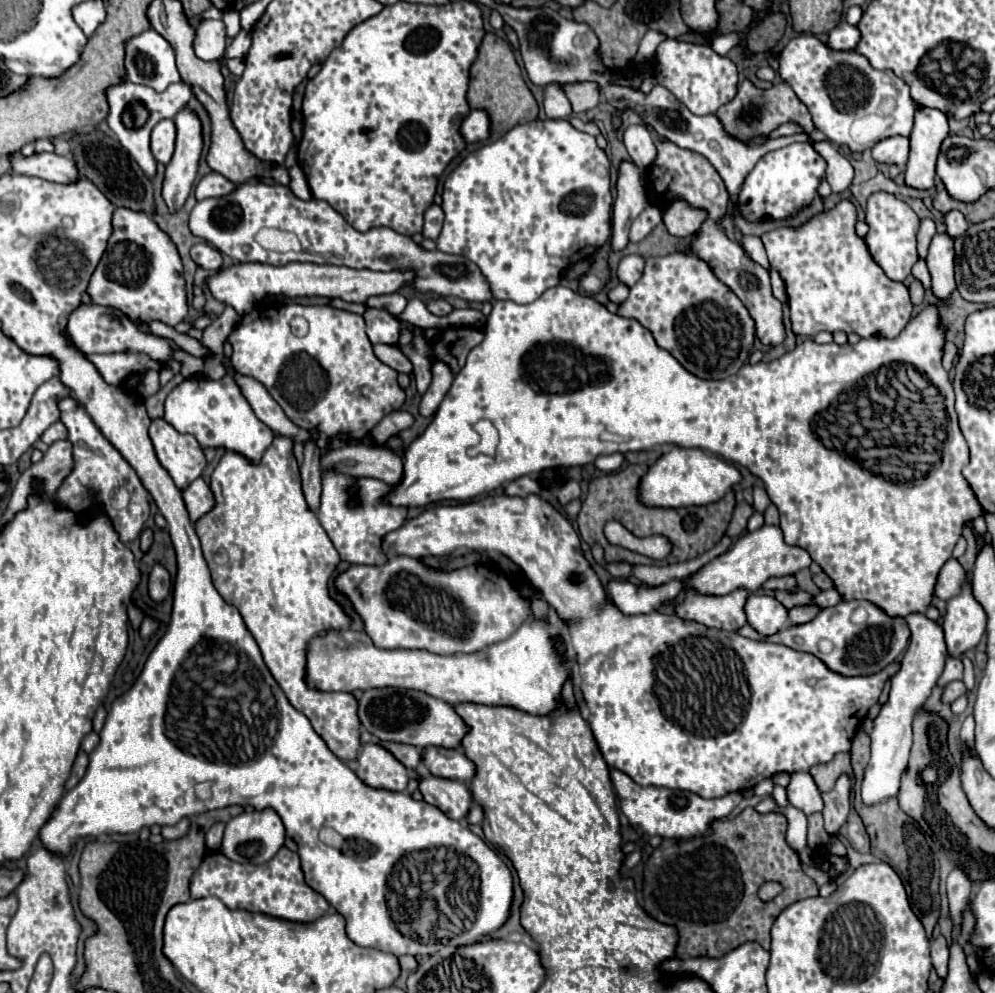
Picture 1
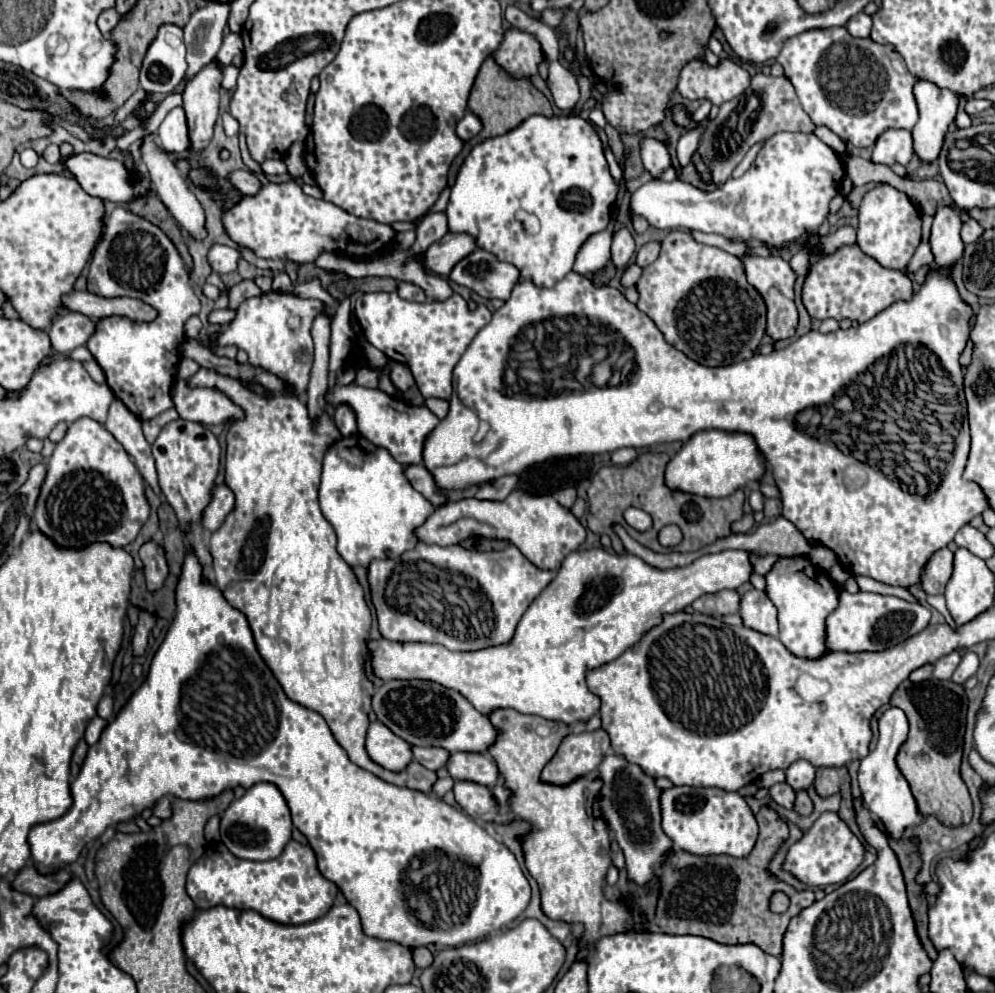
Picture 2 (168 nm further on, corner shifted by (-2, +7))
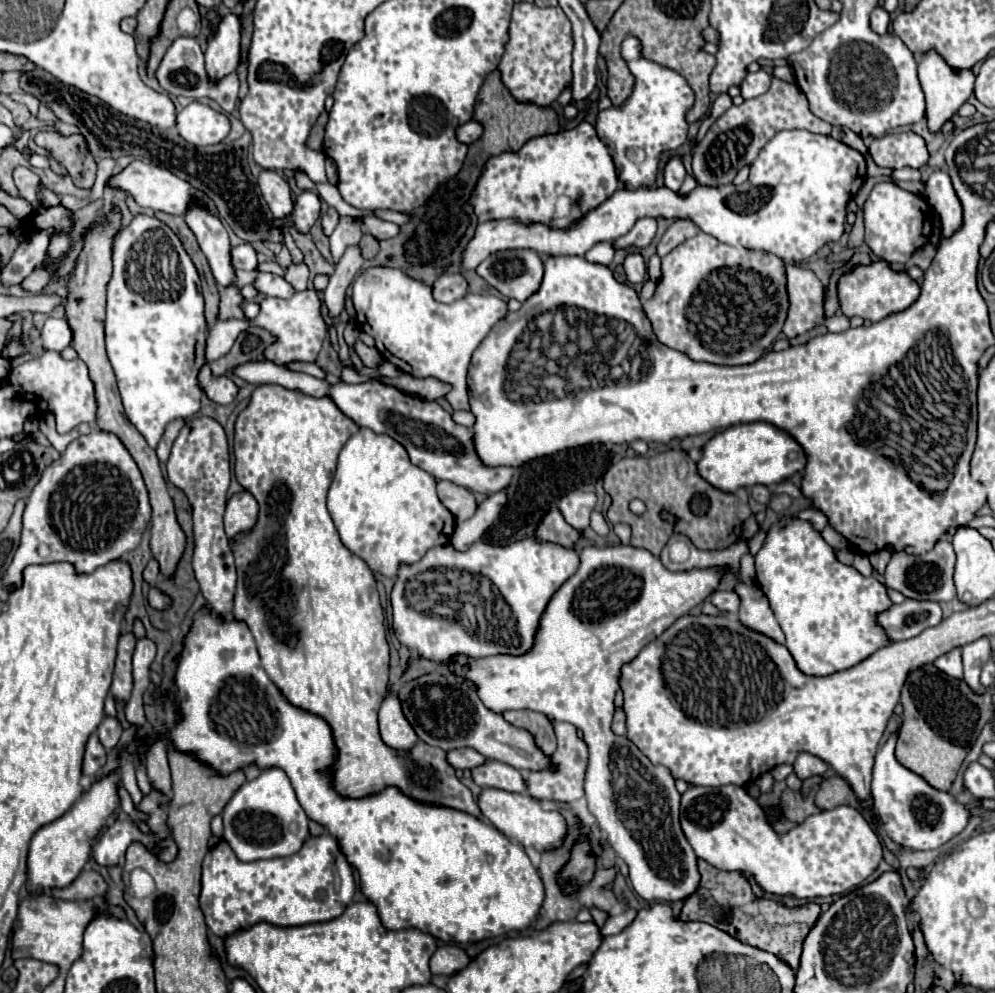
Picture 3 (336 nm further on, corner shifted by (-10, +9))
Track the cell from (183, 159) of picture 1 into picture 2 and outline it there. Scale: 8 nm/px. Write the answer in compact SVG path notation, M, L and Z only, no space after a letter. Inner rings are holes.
M212 60L186 84L182 106L188 116L188 130L194 150L204 150L212 138L212 128L218 118L220 82L222 68L218 60Z

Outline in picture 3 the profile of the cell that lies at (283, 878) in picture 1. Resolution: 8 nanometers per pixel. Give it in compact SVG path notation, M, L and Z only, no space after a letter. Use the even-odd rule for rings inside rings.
M330 834L308 838L292 856L256 862L238 860L226 840L220 840L208 850L202 862L200 908L208 928L224 938L240 928L250 928L256 922L302 926L332 920L344 912L354 890L352 866L346 862L338 842Z

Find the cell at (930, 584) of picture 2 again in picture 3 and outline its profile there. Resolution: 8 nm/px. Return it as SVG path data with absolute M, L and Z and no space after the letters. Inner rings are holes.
M940 540L928 554L912 556L910 552L896 552L892 554L888 566L886 566L886 584L898 592L902 592L906 598L914 600L932 600L932 602L944 602L952 600L956 596L952 574L954 574L954 548L948 540Z

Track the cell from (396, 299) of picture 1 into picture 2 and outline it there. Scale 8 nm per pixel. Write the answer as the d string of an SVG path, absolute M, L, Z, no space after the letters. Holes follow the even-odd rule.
M400 282L398 294L402 294L402 298L412 300L412 302L426 302L424 290L420 286L416 286L416 284L410 284L410 282Z

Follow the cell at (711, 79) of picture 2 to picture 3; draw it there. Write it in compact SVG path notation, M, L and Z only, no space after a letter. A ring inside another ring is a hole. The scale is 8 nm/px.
M758 70L754 74L746 74L746 78L738 84L740 96L744 100L750 100L750 98L764 94L768 90L768 86L770 86L770 76L764 70Z

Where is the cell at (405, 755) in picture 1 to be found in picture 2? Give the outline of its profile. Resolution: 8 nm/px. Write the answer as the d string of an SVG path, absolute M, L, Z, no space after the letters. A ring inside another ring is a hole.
M412 748L414 760L426 766L428 770L438 770L448 764L450 752L444 748Z

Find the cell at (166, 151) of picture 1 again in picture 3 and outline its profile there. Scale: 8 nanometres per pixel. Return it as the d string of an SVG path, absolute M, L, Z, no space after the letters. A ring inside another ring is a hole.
M190 102L176 114L176 132L194 146L222 142L230 132L230 122L204 102Z

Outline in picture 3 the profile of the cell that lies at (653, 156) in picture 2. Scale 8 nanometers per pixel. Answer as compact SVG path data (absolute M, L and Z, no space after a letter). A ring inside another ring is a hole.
M672 156L666 166L664 166L664 184L670 188L670 190L678 190L682 180L686 176L686 170L684 170L684 164L682 164L682 158L680 156Z

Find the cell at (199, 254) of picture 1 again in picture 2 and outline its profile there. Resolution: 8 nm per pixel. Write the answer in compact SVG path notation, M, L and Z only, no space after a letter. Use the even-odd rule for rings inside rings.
M214 244L208 252L208 262L212 266L214 272L218 274L228 274L234 272L240 260L240 250L230 248L230 246L222 246L222 244Z

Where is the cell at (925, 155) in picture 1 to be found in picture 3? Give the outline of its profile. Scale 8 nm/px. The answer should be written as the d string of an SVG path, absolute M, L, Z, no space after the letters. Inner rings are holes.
M928 52L922 56L918 64L918 78L920 86L926 94L926 118L928 118L928 130L940 132L946 120L950 120L958 108L972 96L974 92L974 74L970 70L954 70L950 68L936 52Z

